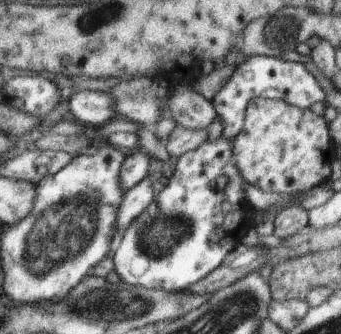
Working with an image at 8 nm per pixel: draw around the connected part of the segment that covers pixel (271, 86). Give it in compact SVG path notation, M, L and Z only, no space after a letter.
M278 56L240 57L239 61L234 74L210 101L216 115L225 123L223 136L231 136L237 128L243 127L245 108L251 99L265 97L282 100L301 110L310 109L313 104L325 101L325 92L320 88L316 76L312 76L301 63L282 60Z

